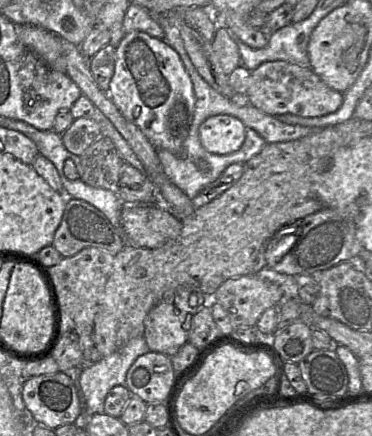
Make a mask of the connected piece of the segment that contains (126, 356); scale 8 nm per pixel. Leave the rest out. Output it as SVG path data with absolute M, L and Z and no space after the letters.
M136 337L129 340L125 345L114 351L109 356L91 366L82 366L74 372L64 372L73 374L77 383L77 388L83 399L83 417L93 416L97 413L104 413L104 402L109 391L117 385L125 385L126 374L130 366L141 355L151 351L144 337Z

